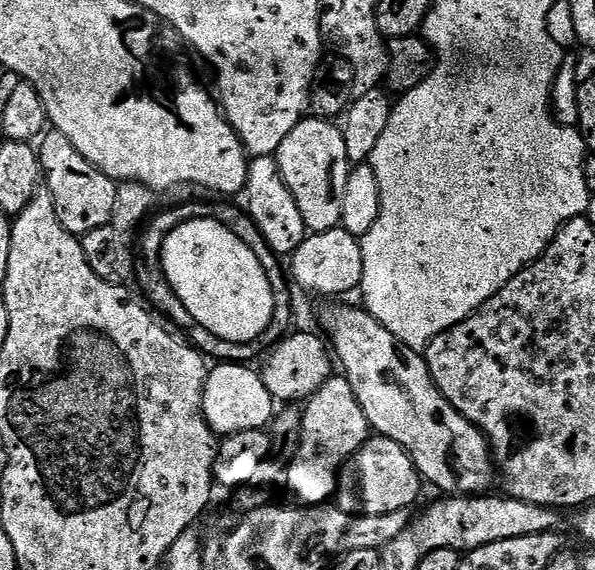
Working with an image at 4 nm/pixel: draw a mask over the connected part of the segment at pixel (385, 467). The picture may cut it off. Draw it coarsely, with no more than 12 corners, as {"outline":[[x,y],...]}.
{"outline":[[371,436],[343,467],[337,505],[381,516],[425,483],[397,440]]}

